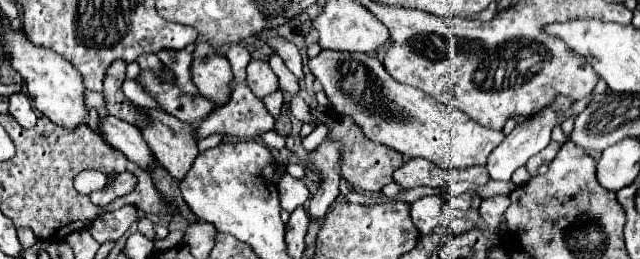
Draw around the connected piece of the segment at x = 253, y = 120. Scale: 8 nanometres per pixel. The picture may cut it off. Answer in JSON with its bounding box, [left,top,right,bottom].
[194,82,274,142]

